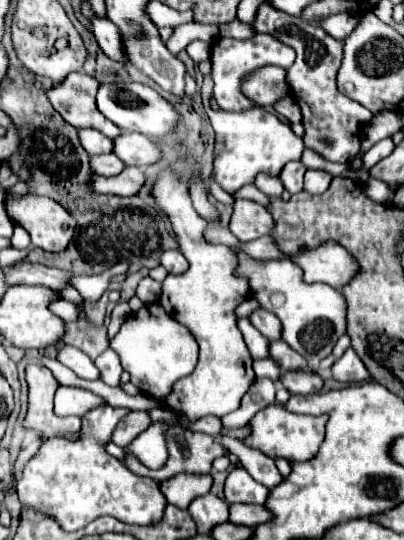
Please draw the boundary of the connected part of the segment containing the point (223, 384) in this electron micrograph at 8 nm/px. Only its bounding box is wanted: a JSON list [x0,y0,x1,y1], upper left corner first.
[149,169,255,421]

